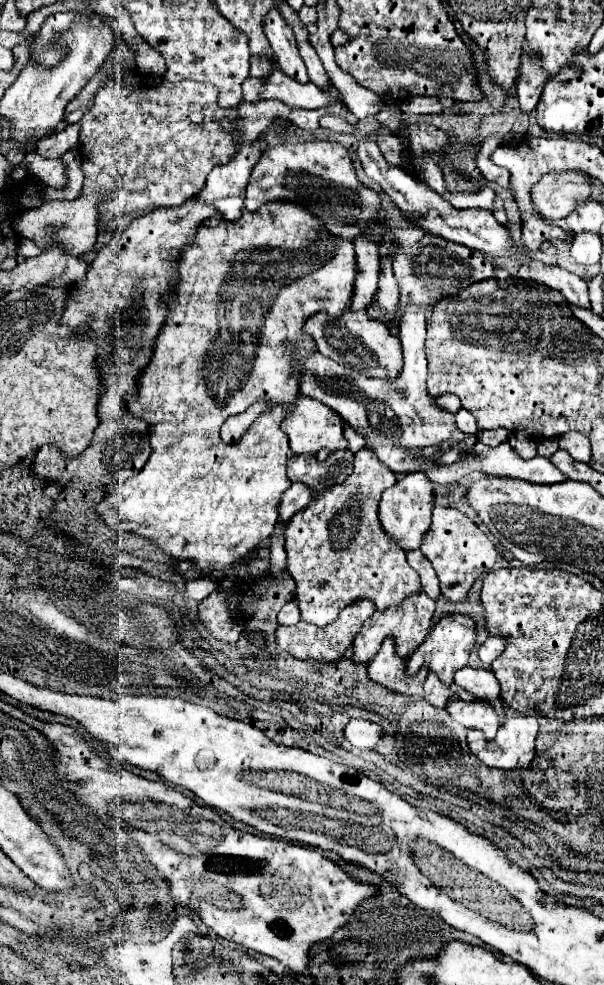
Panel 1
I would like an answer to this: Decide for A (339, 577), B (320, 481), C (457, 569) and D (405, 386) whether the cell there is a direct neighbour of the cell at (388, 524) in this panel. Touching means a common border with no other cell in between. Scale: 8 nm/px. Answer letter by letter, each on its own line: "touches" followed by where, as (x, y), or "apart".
A: touches (381, 522)
B: apart
C: touches (428, 526)
D: touches (422, 474)

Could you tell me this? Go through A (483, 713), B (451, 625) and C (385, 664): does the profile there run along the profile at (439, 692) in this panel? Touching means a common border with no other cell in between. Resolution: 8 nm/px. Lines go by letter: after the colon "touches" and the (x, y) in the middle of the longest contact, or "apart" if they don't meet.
A: touches (449, 700)
B: touches (439, 677)
C: touches (423, 683)

